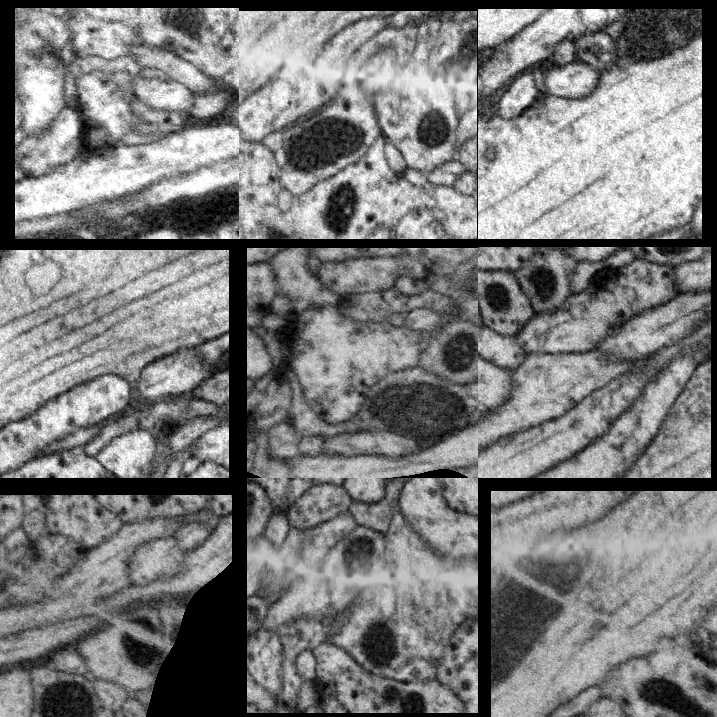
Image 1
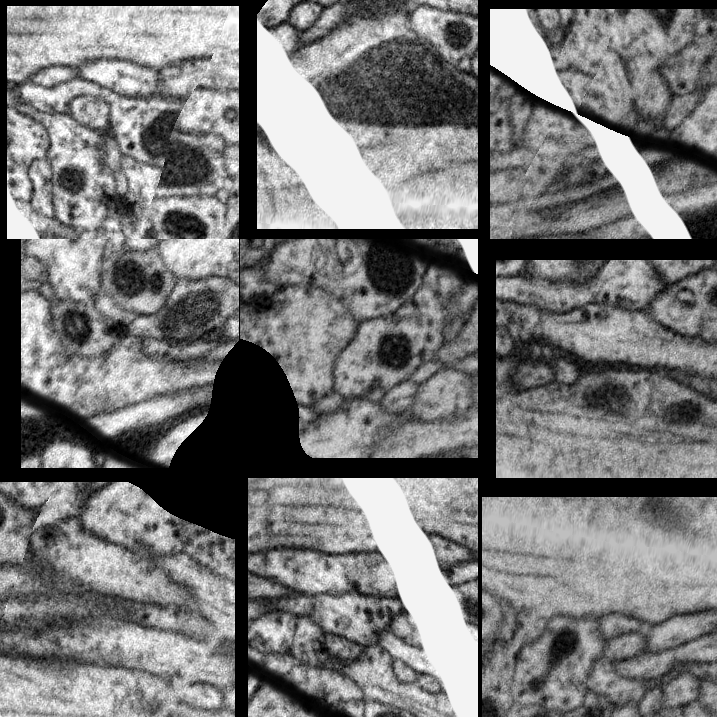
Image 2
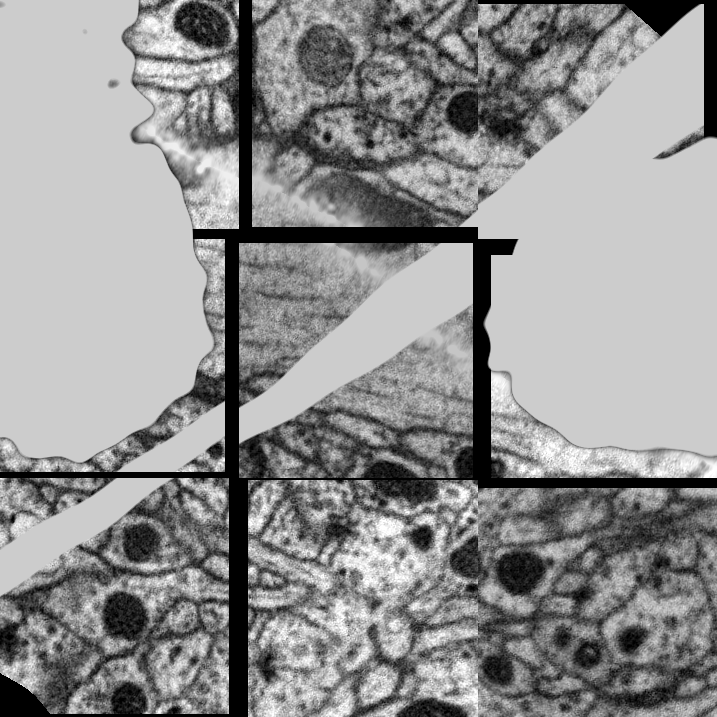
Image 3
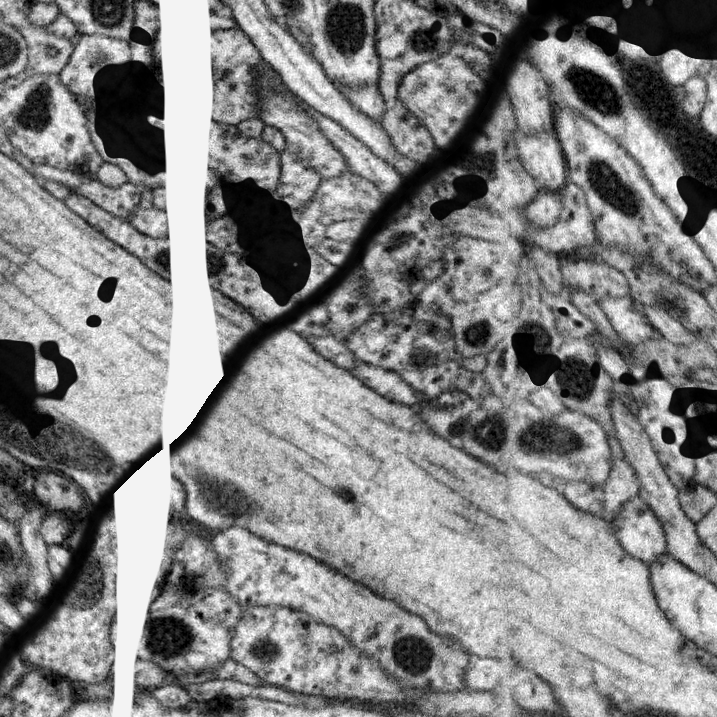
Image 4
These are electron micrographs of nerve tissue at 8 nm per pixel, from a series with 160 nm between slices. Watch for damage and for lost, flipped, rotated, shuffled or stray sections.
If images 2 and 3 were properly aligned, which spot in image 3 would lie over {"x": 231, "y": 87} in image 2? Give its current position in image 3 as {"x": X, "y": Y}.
{"x": 459, "y": 427}

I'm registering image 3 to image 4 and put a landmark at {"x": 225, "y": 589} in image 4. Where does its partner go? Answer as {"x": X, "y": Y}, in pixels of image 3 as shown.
{"x": 406, "y": 133}

